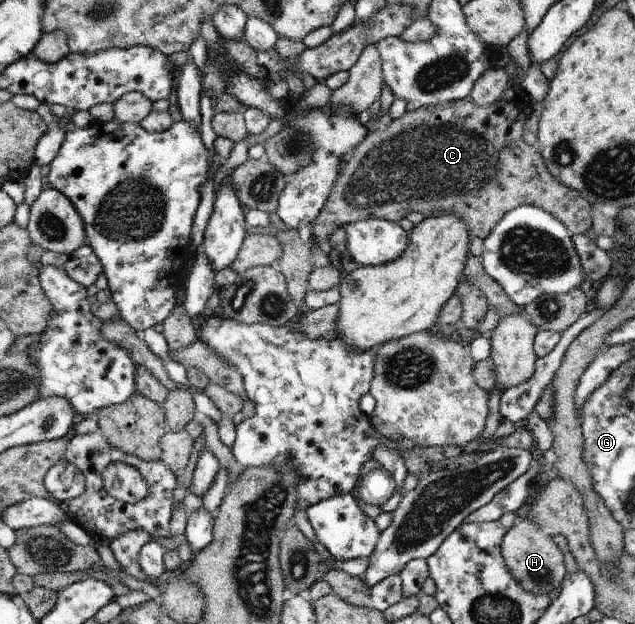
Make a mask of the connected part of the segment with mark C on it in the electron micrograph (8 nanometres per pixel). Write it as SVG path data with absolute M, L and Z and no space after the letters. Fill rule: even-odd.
M512 82L510 83L507 96L502 96L502 98L493 102L491 105L481 107L474 101L470 102L470 100L458 99L447 102L444 105L419 106L413 111L406 111L400 118L393 120L386 130L370 132L365 136L365 139L360 144L356 145L354 150L348 154L348 158L345 160L344 166L339 172L338 180L335 181L334 188L331 190L331 194L327 198L326 204L323 206L322 212L320 212L319 216L311 223L311 236L313 237L315 244L327 249L328 236L330 236L336 228L343 227L348 223L364 219L386 219L398 222L398 220L402 220L402 218L406 217L406 214L410 211L420 212L420 214L423 214L425 217L430 215L441 215L442 213L454 213L466 223L472 238L480 237L481 239L485 239L495 227L495 224L508 211L522 205L534 205L553 214L560 222L563 222L566 225L566 228L568 228L572 235L586 235L588 230L592 228L592 216L590 215L591 204L581 195L581 193L576 192L574 189L569 189L567 186L564 186L563 183L558 182L548 172L544 159L540 156L537 147L530 146L523 139L524 123L533 112L531 104L531 96L521 88L520 84Z

